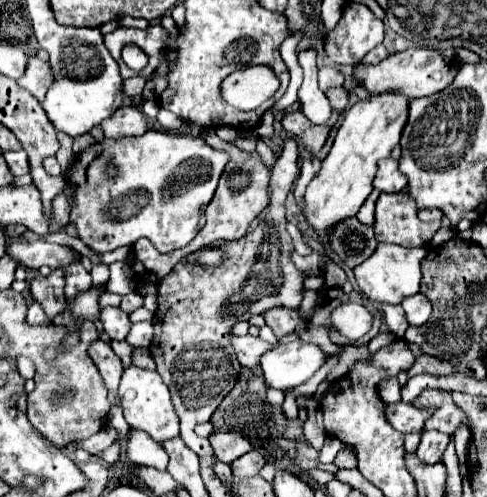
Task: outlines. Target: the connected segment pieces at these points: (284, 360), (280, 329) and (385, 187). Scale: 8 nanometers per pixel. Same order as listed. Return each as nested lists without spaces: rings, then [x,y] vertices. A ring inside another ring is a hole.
[[[293,341],[287,345],[279,345],[263,353],[261,367],[265,375],[265,385],[279,391],[299,387],[315,375],[325,359],[327,355],[313,343]]]
[[[287,307],[269,309],[263,317],[277,337],[293,333],[297,327],[301,327],[305,323],[305,319],[299,315],[297,309],[287,309]]]
[[[387,157],[383,161],[379,161],[379,169],[377,175],[373,179],[373,187],[377,191],[383,193],[397,193],[407,185],[407,179],[403,177],[403,173],[399,173],[397,169],[397,161],[393,157]]]

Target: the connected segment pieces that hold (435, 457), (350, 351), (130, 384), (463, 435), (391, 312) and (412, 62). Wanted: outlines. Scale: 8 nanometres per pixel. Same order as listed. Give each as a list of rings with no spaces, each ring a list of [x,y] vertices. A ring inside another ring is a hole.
[[[425,431],[421,437],[417,455],[423,463],[439,463],[447,443],[449,443],[449,435],[439,431]]]
[[[347,345],[347,347],[339,353],[339,365],[329,371],[327,379],[329,379],[329,381],[341,379],[341,377],[349,371],[351,363],[357,361],[357,359],[363,359],[363,357],[367,357],[367,347],[351,347],[351,345]]]
[[[135,365],[125,367],[121,375],[121,383],[119,383],[119,399],[121,399],[123,415],[131,427],[147,431],[155,441],[161,441],[161,443],[179,435],[179,419],[175,415],[169,389],[161,381],[157,371],[141,369]]]
[[[461,426],[453,435],[455,450],[460,464],[467,463],[467,453],[471,433],[466,426]]]
[[[379,303],[379,311],[383,313],[385,325],[389,327],[389,331],[393,331],[397,337],[405,335],[405,329],[409,327],[407,319],[405,319],[405,311],[401,305],[389,305],[389,303]]]
[[[411,47],[401,53],[393,53],[387,59],[383,59],[377,65],[355,65],[353,67],[353,79],[367,89],[371,95],[381,91],[403,91],[411,99],[425,97],[441,91],[447,87],[447,83],[453,81],[457,71],[455,61],[445,61],[443,55],[435,49],[423,49],[423,47]]]

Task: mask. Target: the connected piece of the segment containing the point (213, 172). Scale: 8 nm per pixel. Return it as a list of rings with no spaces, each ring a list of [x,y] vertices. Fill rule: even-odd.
[[[151,129],[141,137],[95,143],[69,169],[69,181],[77,187],[71,221],[77,227],[79,239],[99,253],[133,245],[141,237],[151,239],[161,253],[185,247],[199,231],[203,209],[217,189],[227,161],[227,153],[205,149],[205,141],[201,139]],[[109,161],[119,171],[115,179],[107,179],[105,175]]]

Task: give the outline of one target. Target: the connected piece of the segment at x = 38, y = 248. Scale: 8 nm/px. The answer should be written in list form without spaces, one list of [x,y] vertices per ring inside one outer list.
[[[23,237],[7,243],[5,253],[15,255],[15,261],[31,271],[37,271],[43,265],[57,269],[75,259],[73,251],[65,245],[55,245],[55,243],[45,243],[45,241],[27,241]]]

